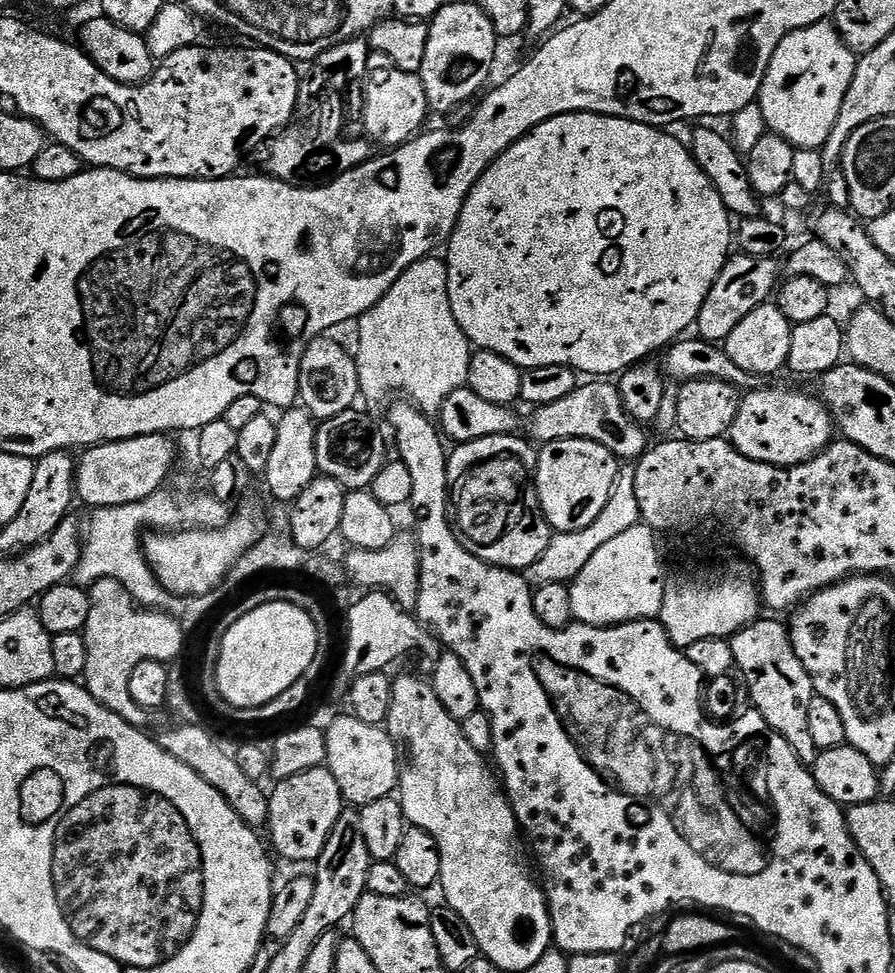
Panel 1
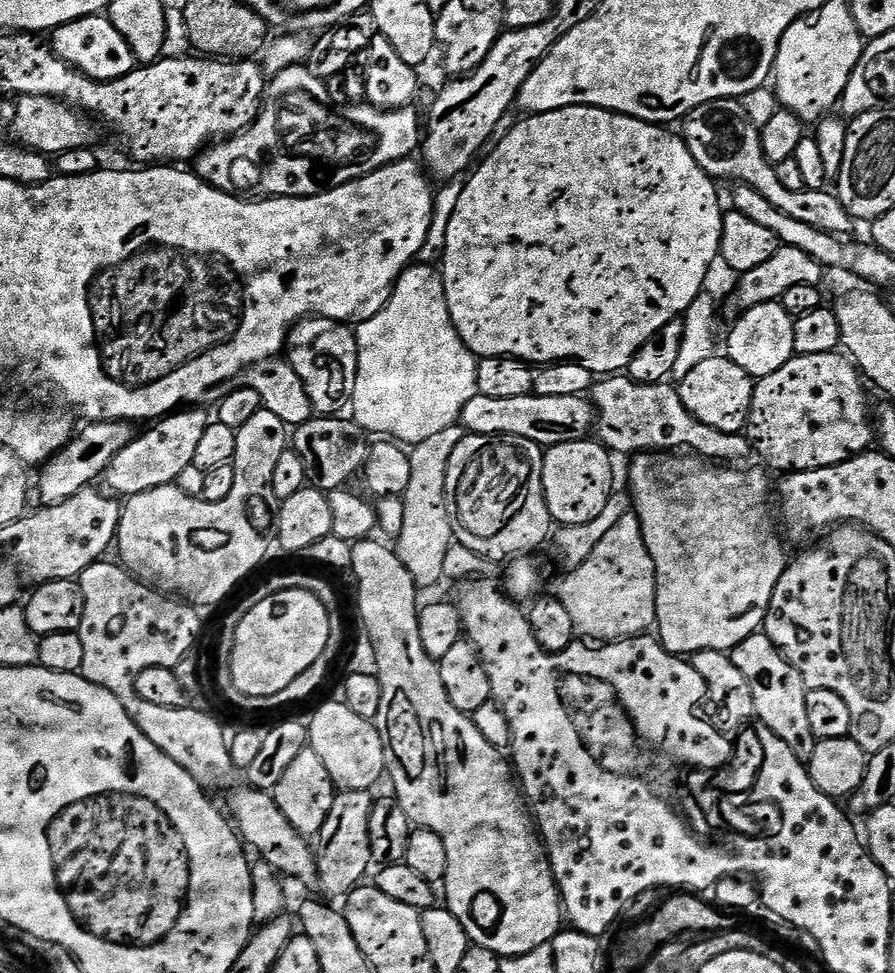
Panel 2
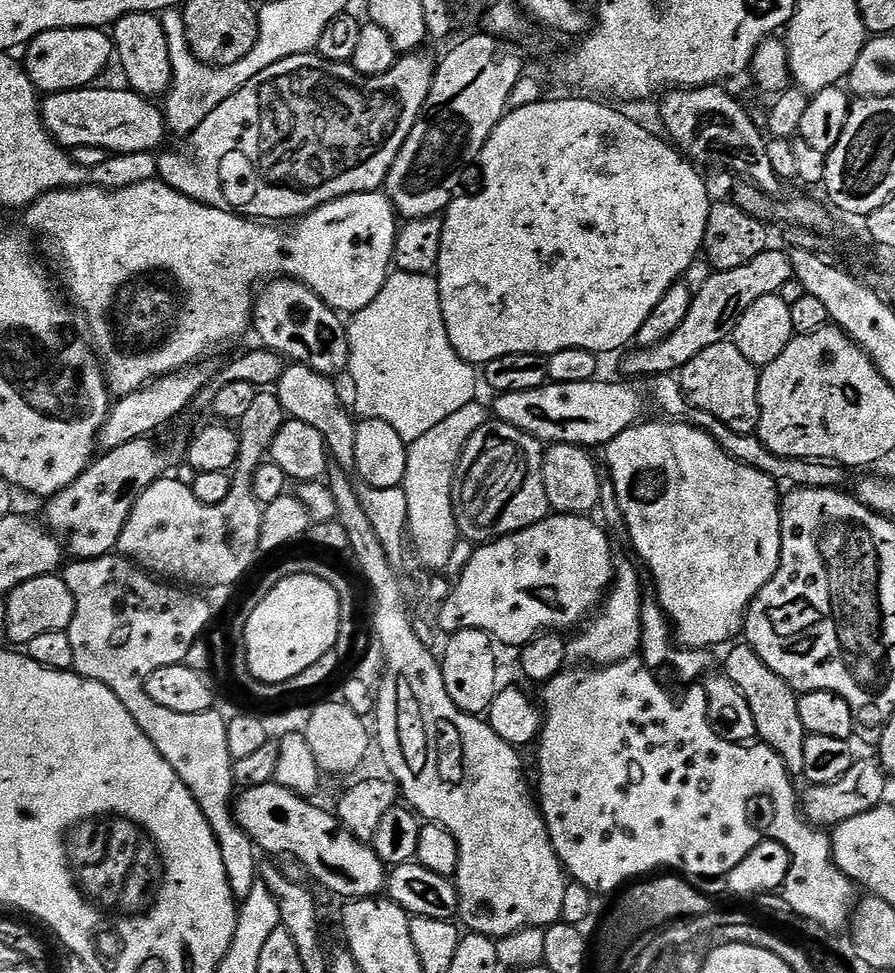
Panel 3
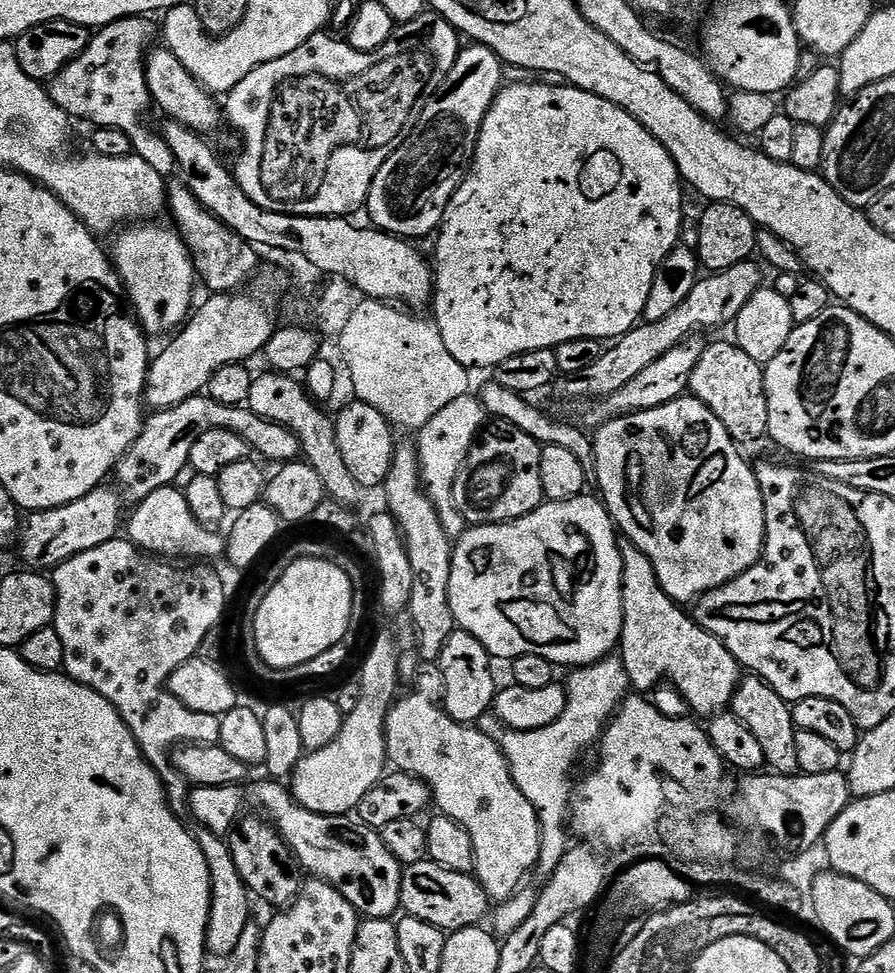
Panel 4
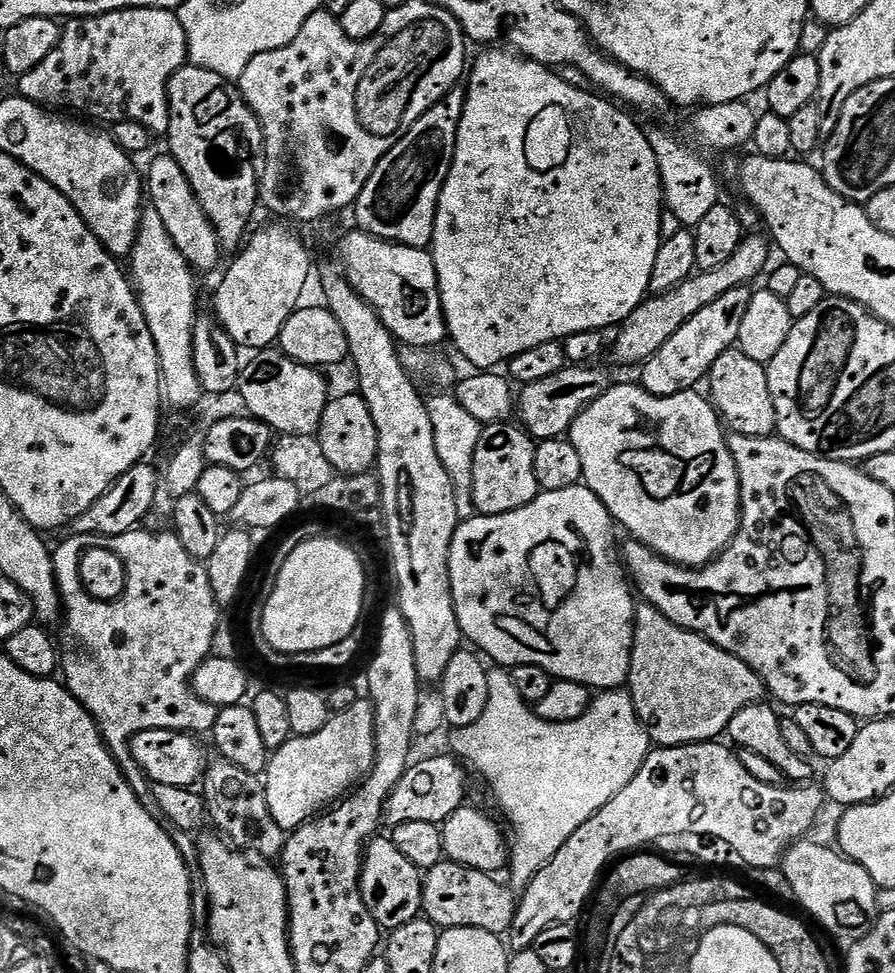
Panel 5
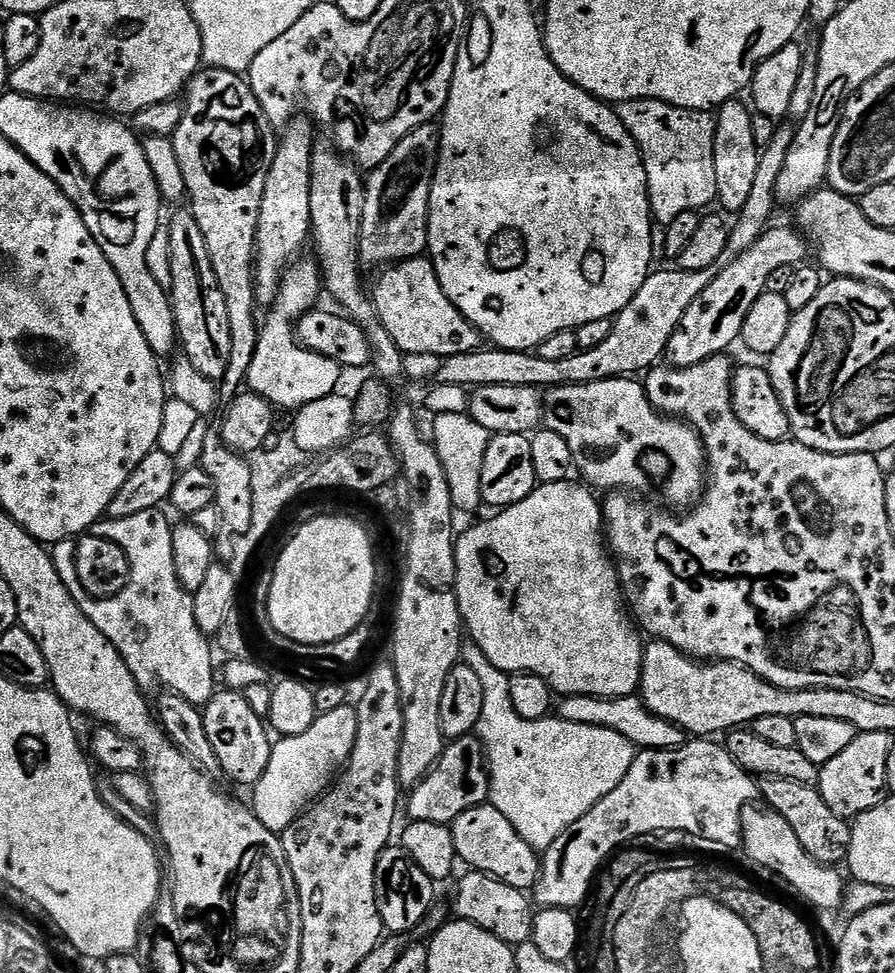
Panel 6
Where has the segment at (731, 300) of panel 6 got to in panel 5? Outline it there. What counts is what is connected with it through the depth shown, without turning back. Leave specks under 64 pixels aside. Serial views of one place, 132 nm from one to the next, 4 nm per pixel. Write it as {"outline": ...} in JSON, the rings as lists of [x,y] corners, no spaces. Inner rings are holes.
{"outline":[[[748,286],[726,290],[722,298],[710,302],[710,306],[702,306],[694,318],[687,320],[649,360],[644,361],[642,387],[655,396],[673,396],[695,389],[696,383],[707,377],[709,368],[718,362],[720,355],[736,344],[742,317],[746,315],[746,306],[750,306],[752,294],[753,289]]]}

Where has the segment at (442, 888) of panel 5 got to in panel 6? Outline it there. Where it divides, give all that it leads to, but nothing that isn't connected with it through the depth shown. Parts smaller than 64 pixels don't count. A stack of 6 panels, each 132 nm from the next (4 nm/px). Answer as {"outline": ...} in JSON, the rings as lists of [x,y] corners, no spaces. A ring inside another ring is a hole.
{"outline":[[[468,870],[465,873],[456,888],[456,897],[450,903],[455,919],[470,922],[513,946],[531,941],[534,904],[529,893],[506,886],[506,882],[498,882],[498,878],[481,872]]]}

